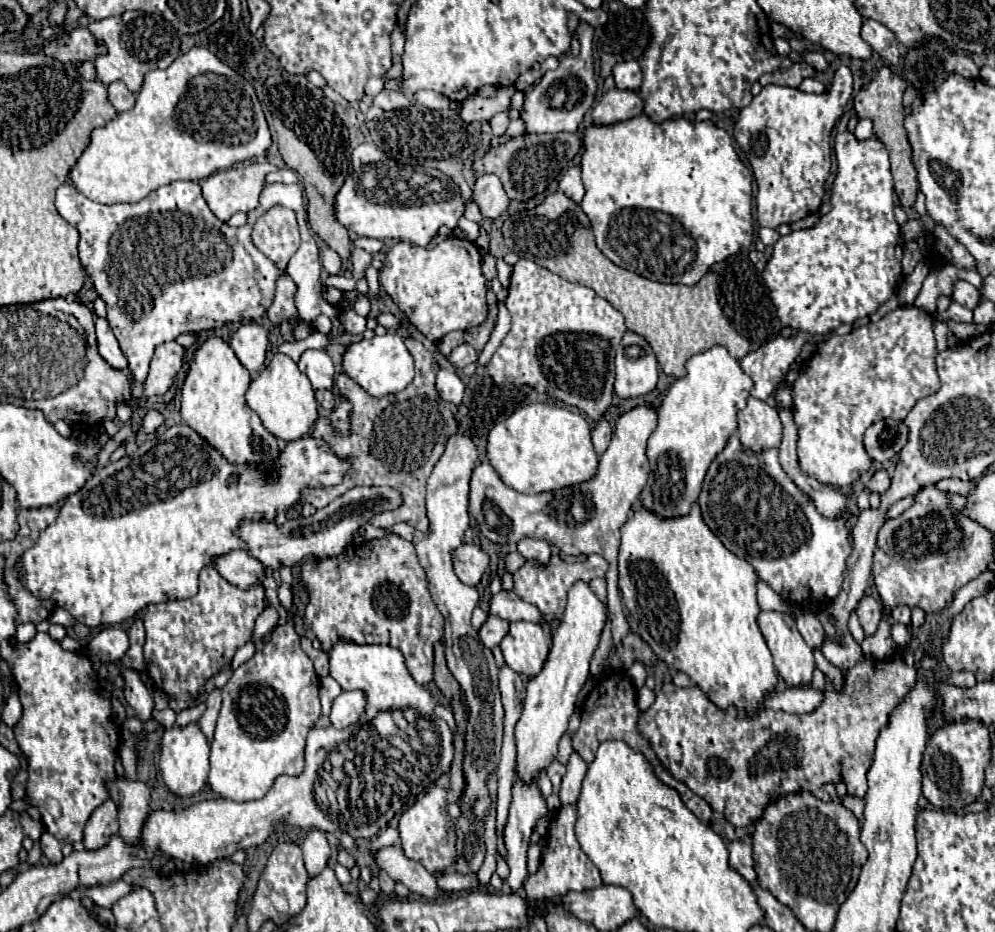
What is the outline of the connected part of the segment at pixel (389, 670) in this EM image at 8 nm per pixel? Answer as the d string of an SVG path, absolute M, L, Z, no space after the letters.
M338 639L328 651L328 657L330 657L330 675L340 683L340 687L376 687L376 697L390 697L392 709L404 711L410 707L418 715L431 718L437 726L441 742L440 757L442 759L448 757L448 761L452 757L453 762L453 732L444 720L435 717L432 713L436 699L410 677L404 665L404 657L398 649L388 647L388 645L358 645L358 643L348 643L346 639Z

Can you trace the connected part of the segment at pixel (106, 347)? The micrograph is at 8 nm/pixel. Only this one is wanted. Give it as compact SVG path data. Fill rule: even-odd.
M102 317L96 319L96 343L98 343L98 353L102 355L102 359L108 365L112 365L114 369L122 369L122 371L128 367L126 357L120 351L120 345L118 345L108 321Z

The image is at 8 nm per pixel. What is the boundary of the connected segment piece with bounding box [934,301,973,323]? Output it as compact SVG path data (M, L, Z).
M952 301L952 305L948 307L948 311L944 313L934 313L936 319L942 319L942 321L948 321L948 319L954 319L958 323L972 323L973 321L973 310L966 309L962 305L958 305L956 301Z

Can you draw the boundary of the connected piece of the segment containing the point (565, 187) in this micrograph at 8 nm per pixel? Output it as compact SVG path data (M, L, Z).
M568 167L562 175L562 179L558 181L558 187L560 191L570 197L574 203L580 203L582 197L584 197L584 185L582 185L582 179L580 179L580 167Z

